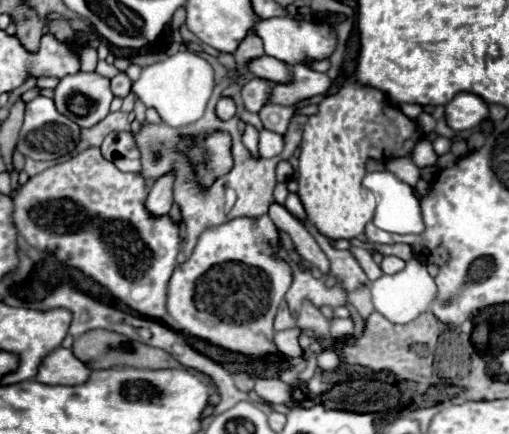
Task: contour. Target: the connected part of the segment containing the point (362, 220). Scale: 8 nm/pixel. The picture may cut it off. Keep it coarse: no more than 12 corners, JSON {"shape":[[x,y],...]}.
{"shape":[[372,86],[324,96],[300,144],[306,222],[358,238],[376,208],[366,160],[422,132]]}

